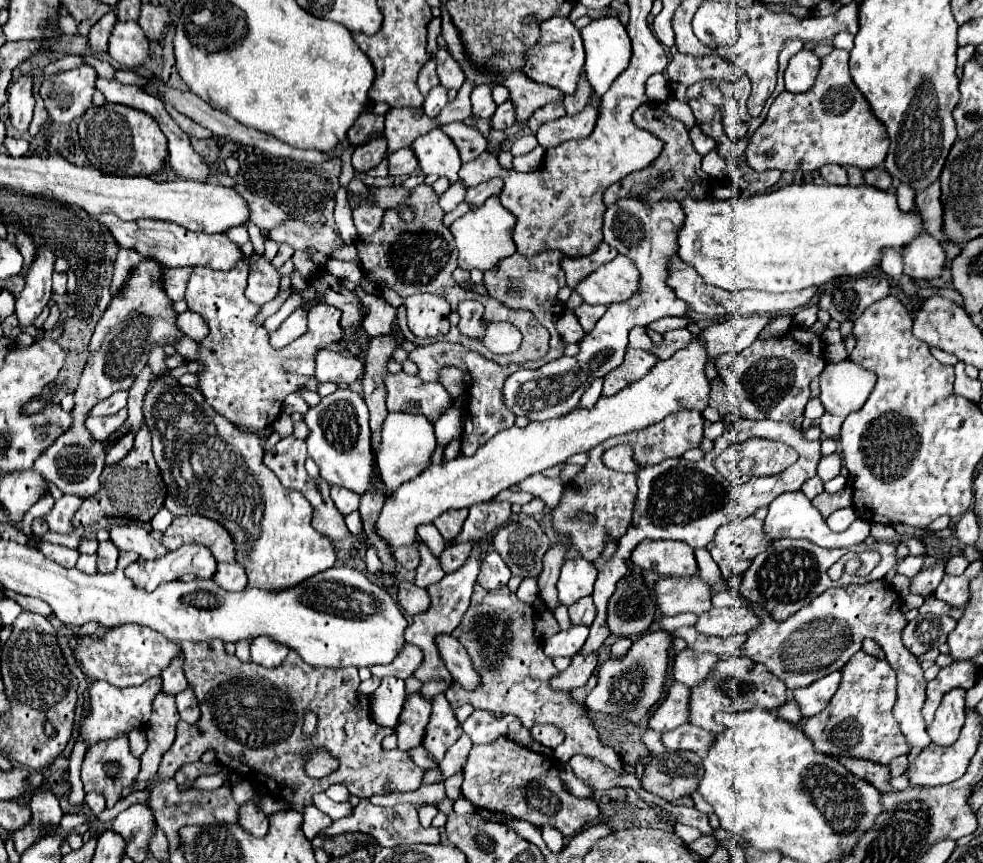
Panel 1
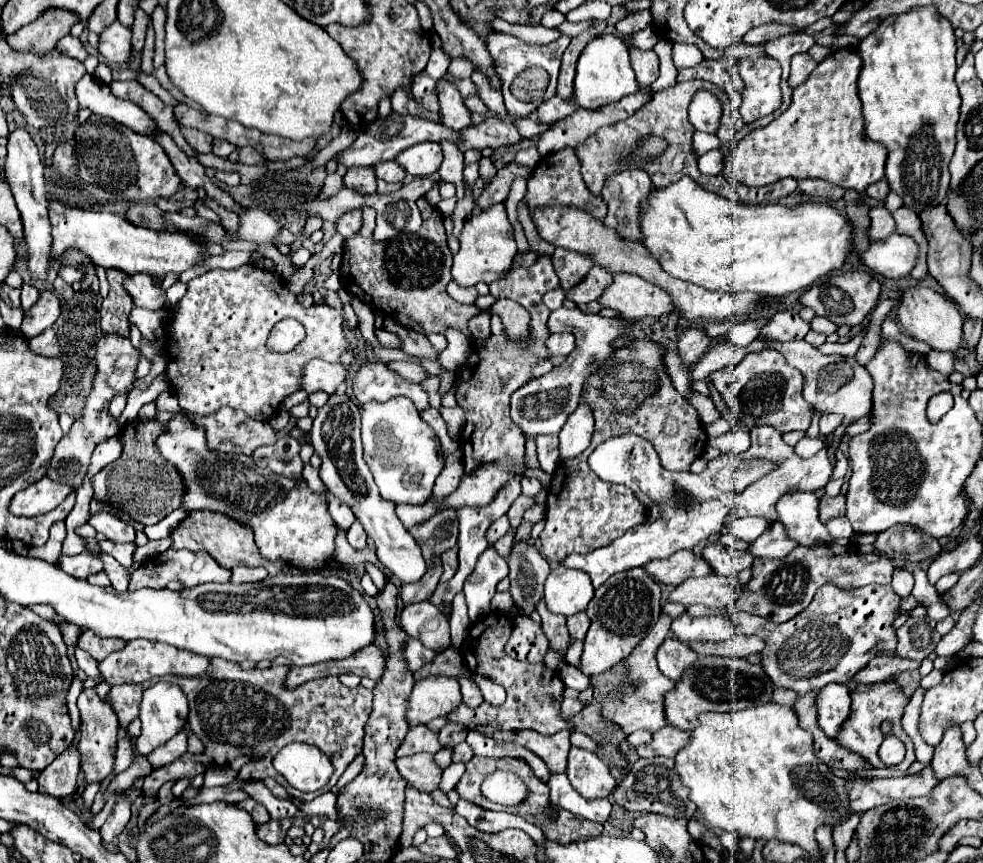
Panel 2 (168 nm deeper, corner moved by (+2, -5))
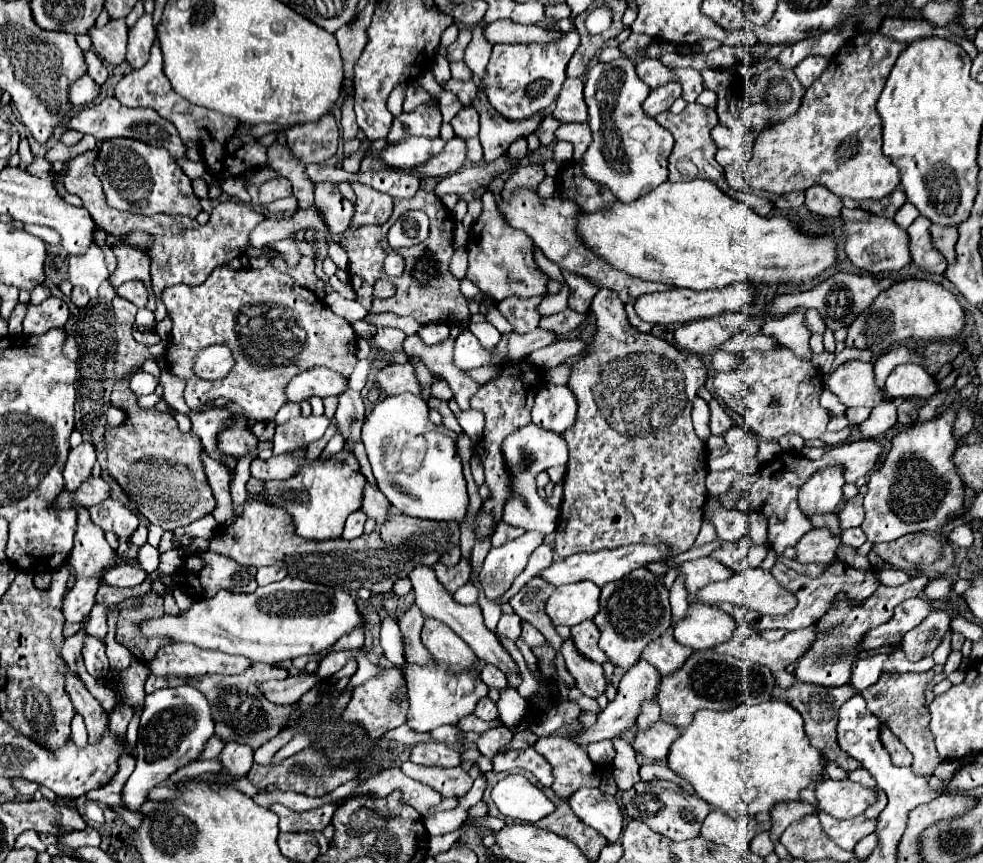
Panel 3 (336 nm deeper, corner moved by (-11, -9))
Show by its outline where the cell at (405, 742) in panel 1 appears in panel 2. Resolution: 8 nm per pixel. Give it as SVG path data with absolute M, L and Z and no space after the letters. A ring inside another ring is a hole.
M417 725L417 727L409 729L409 733L405 735L401 747L397 749L397 757L409 757L409 755L421 753L421 751L435 755L439 749L441 749L441 745L437 741L437 735L431 733L425 725Z

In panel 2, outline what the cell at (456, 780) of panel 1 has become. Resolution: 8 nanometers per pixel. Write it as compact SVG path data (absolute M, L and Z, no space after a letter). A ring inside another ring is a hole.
M451 763L445 771L443 771L443 779L441 779L441 791L451 791L455 789L455 785L459 783L461 775L465 773L465 763Z

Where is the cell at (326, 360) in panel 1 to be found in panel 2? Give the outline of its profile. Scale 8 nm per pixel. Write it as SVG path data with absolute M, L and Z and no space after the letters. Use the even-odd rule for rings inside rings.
M315 359L303 367L303 381L299 389L307 393L315 393L315 391L335 393L337 385L345 379L345 375L347 371L341 363L327 363L323 359Z

